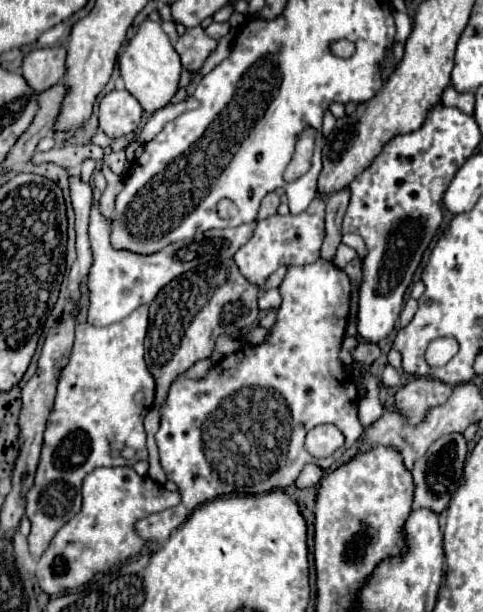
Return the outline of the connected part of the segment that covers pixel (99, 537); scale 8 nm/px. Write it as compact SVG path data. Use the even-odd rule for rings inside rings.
M101 467L91 471L83 481L83 509L55 533L37 563L39 587L49 595L61 595L85 585L95 573L137 555L145 541L135 533L135 521L177 503L179 493L167 491L149 477L139 477L131 467Z

